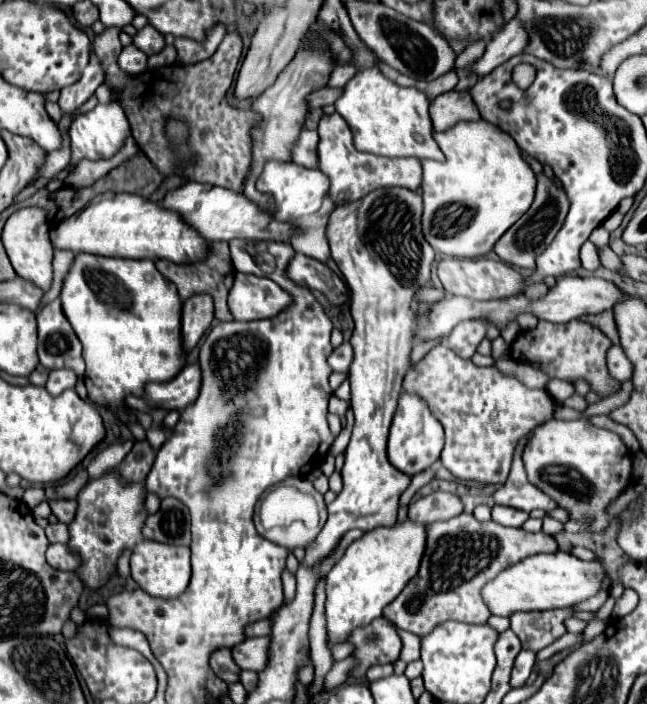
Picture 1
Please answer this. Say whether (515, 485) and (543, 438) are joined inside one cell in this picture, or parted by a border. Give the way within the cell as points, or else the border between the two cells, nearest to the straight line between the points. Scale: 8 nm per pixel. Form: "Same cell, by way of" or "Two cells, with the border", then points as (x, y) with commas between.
Two cells, with the border (533, 431), (534, 434), (528, 444), (526, 444), (522, 456), (525, 473), (527, 479), (536, 488), (545, 492), (552, 500), (557, 501), (558, 507)

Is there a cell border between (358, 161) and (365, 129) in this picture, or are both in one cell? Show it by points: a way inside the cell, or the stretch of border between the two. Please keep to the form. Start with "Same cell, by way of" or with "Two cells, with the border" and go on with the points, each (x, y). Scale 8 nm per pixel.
Two cells, with the border (336, 112), (353, 128), (353, 143), (359, 151), (369, 152), (381, 157), (385, 156), (386, 158), (414, 157), (421, 161)

